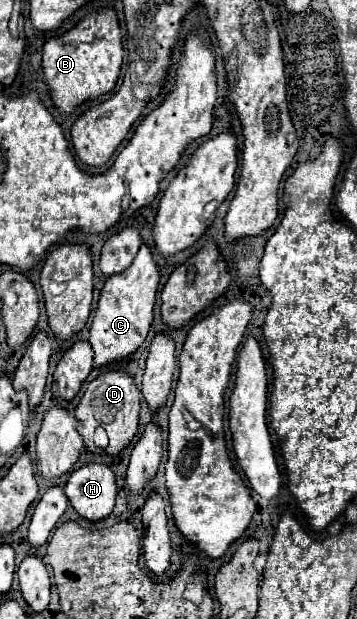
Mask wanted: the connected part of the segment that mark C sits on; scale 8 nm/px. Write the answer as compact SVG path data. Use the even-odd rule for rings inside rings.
M142 244L130 268L106 280L100 300L98 300L96 316L90 326L90 340L88 340L94 350L94 368L102 368L110 362L120 362L142 346L142 342L148 336L152 318L154 318L158 282L160 282L158 268L146 244Z

